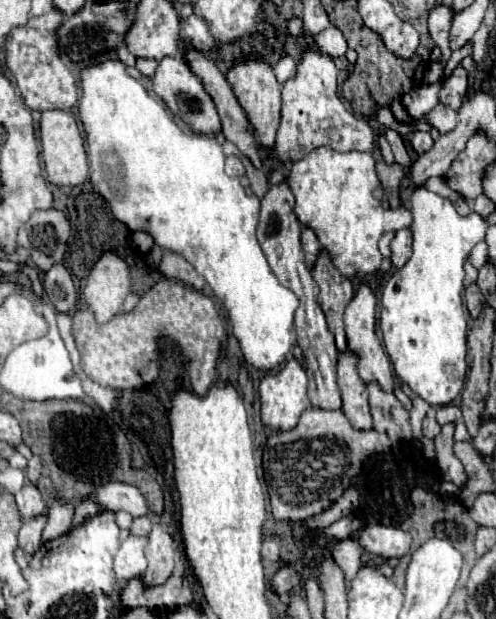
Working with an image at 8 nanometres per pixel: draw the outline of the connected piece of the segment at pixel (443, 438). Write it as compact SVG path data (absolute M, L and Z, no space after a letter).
M455 423L443 425L441 433L435 437L435 460L443 480L448 480L455 483L457 487L461 487L461 485L465 485L467 475L465 475L463 464L457 459L453 451L455 426Z

